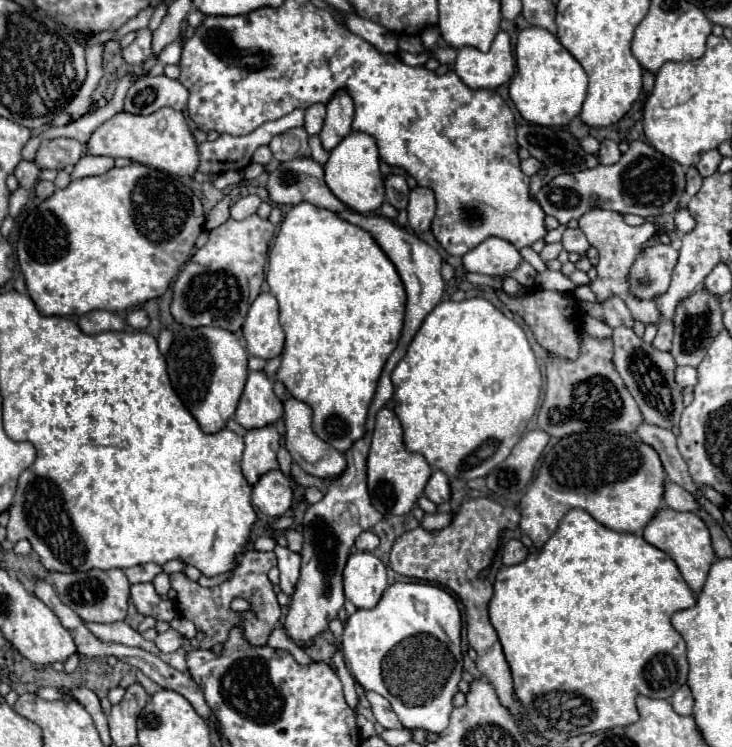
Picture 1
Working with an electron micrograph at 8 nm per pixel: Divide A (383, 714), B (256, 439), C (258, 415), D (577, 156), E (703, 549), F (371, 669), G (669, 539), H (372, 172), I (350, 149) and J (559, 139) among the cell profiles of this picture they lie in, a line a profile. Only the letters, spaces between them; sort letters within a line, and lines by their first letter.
A
B
C
D J
E G
F
H I

